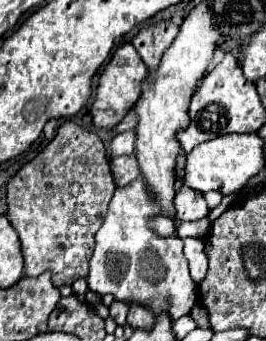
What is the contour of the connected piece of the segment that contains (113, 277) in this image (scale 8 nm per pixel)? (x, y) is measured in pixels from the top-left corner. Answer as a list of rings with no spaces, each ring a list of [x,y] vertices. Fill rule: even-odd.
[[[139,177],[127,187],[117,187],[107,219],[95,235],[95,253],[89,261],[89,289],[99,297],[111,293],[123,303],[145,303],[153,313],[165,311],[173,321],[189,311],[197,299],[197,285],[193,283],[183,255],[183,239],[161,237],[149,227],[149,219],[161,215],[161,207],[153,201],[151,191]]]

